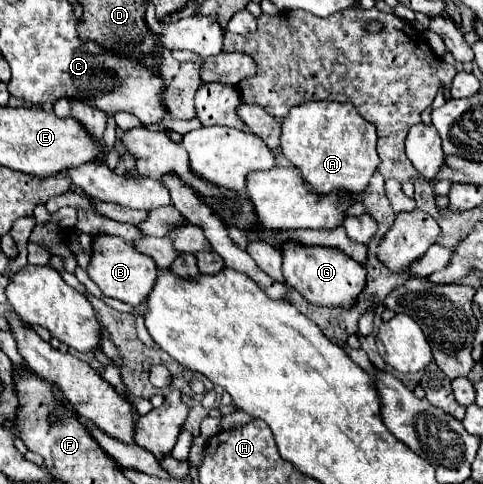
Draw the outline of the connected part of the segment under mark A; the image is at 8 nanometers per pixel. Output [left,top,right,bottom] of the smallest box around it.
[280,101,380,199]

